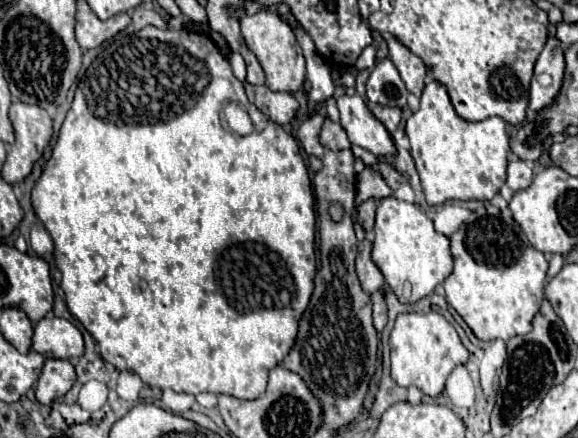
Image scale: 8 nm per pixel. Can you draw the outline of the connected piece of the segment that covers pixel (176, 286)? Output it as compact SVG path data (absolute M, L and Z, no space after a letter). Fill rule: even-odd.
M152 25L132 35L114 37L92 61L86 75L78 83L72 107L60 129L58 143L52 149L52 157L32 189L32 203L38 219L54 239L54 257L58 269L62 271L62 289L66 293L68 311L92 333L104 361L112 363L118 371L136 373L146 385L160 387L162 391L172 389L176 393L190 395L226 393L238 399L256 399L264 395L268 373L280 365L294 347L298 321L312 297L316 275L314 195L296 139L248 101L242 81L234 77L228 59L220 53L220 49L216 49L210 37L198 31L172 31ZM230 101L244 105L254 125L252 133L236 135L222 125L220 113Z

